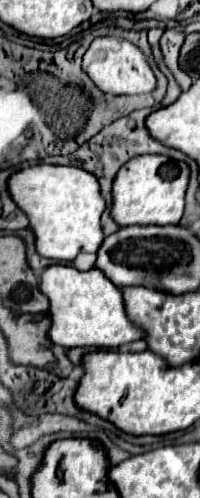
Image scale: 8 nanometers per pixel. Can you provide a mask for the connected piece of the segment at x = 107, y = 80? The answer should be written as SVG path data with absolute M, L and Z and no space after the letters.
M97 37L83 55L83 69L95 81L95 85L109 95L153 93L153 89L157 87L157 79L143 51L123 37Z

